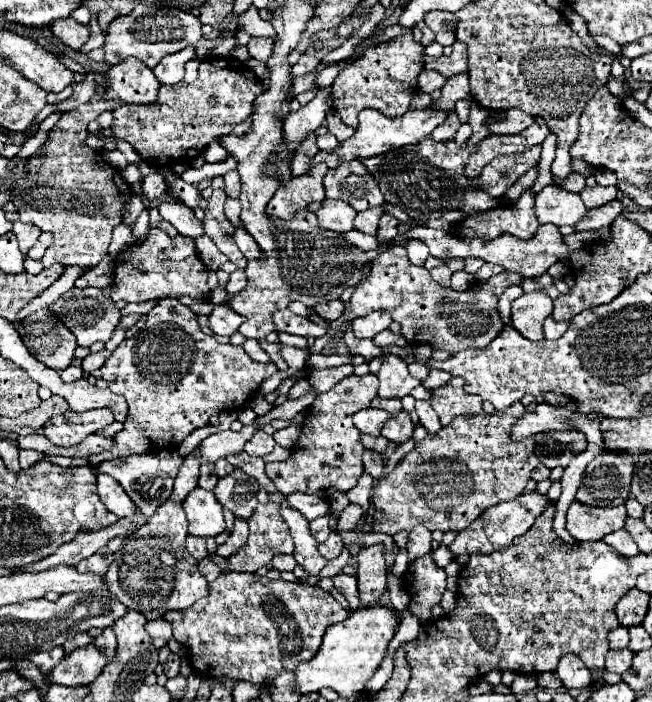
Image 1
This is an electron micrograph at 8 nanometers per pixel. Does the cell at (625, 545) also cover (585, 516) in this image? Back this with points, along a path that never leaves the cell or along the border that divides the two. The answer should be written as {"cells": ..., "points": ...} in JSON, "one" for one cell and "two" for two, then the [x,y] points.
{"cells":"two","points":[[602,540],[602,538],[604,536],[607,536],[609,533],[613,533],[613,531],[618,531],[619,529],[624,528]]}

